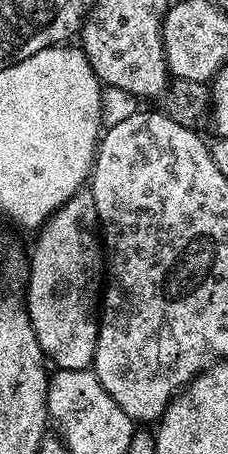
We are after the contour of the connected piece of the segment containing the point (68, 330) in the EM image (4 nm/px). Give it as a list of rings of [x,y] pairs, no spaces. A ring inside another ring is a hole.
[[[78,194],[72,196],[67,202],[63,202],[63,206],[59,206],[59,210],[55,210],[55,214],[49,216],[49,221],[41,225],[36,233],[37,241],[33,244],[33,256],[27,260],[27,287],[23,292],[25,309],[29,311],[29,321],[31,326],[35,326],[35,338],[39,338],[39,346],[45,352],[46,361],[55,362],[54,365],[63,366],[67,370],[88,369],[95,358],[95,346],[97,345],[97,329],[99,327],[99,288],[97,292],[97,252],[99,256],[99,247],[102,245],[102,237],[99,235],[99,221],[97,219],[97,211],[95,210],[95,198],[91,194]]]

